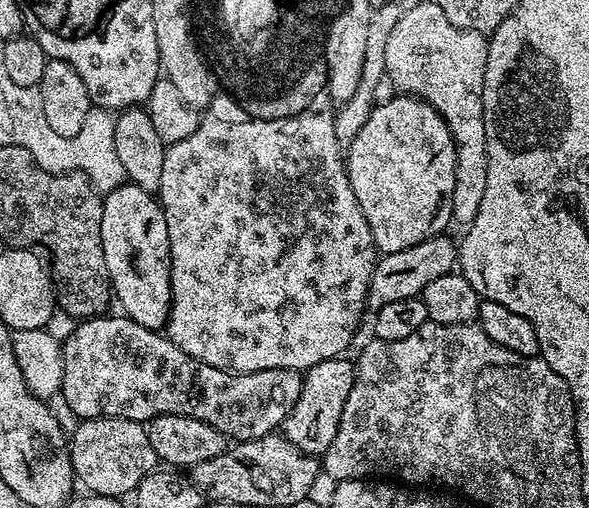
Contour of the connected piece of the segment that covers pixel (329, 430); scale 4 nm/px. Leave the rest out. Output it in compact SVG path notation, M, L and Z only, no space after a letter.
M347 356L321 360L321 364L305 371L301 396L297 396L297 404L293 404L281 427L283 437L306 454L326 454L329 444L333 444L333 436L337 436L337 424L341 424L341 412L345 400L349 400L349 388L353 388L354 379L355 367Z

